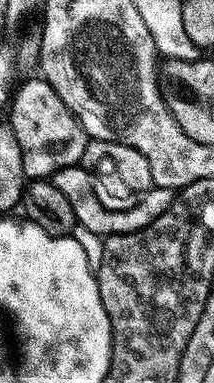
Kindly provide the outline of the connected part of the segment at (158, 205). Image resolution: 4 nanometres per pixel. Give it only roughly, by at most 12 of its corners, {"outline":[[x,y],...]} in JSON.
{"outline":[[81,165],[52,175],[77,227],[135,233],[167,213],[174,188],[153,186],[134,207],[104,207]]}

